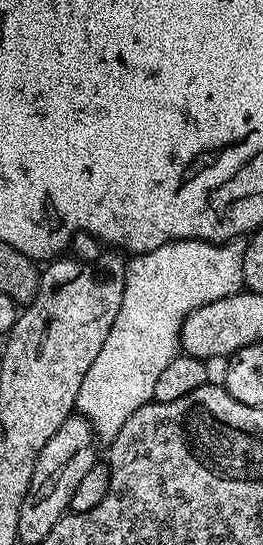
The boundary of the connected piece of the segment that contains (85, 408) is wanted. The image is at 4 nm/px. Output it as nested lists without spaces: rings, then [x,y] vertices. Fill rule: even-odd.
[[[241,239],[229,242],[211,242],[208,240],[176,240],[165,244],[151,252],[140,252],[134,260],[125,265],[126,281],[124,282],[124,298],[120,302],[120,314],[116,314],[116,322],[112,322],[112,330],[108,330],[108,338],[104,338],[104,346],[100,346],[100,354],[96,354],[96,362],[88,366],[88,374],[84,374],[84,382],[80,382],[77,411],[85,416],[99,437],[112,438],[145,404],[154,400],[156,381],[164,366],[172,362],[179,349],[178,334],[182,323],[189,312],[200,306],[208,306],[212,302],[220,302],[229,296],[236,296],[243,291],[244,254],[246,245]]]

